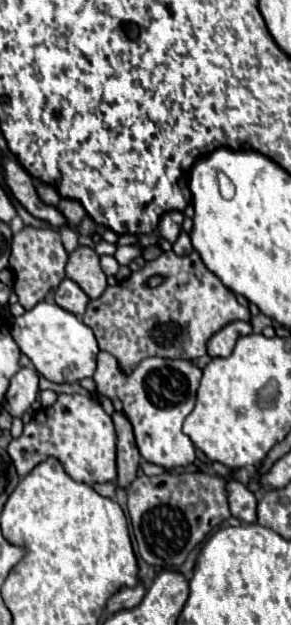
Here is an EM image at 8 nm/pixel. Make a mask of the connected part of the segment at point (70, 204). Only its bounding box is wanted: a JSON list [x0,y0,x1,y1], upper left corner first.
[58,199,86,227]

